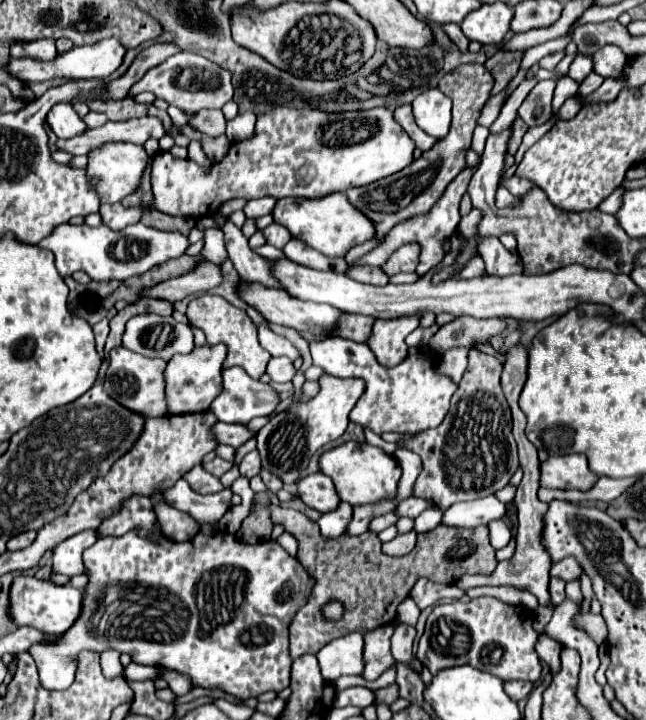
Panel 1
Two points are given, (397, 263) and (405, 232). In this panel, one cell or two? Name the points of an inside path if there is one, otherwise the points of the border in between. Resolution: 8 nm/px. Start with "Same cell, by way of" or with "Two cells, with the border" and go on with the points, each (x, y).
Two cells, with the border (382, 268), (382, 265), (388, 262), (392, 253), (395, 253), (402, 245), (418, 244), (420, 246), (420, 254), (416, 272)

